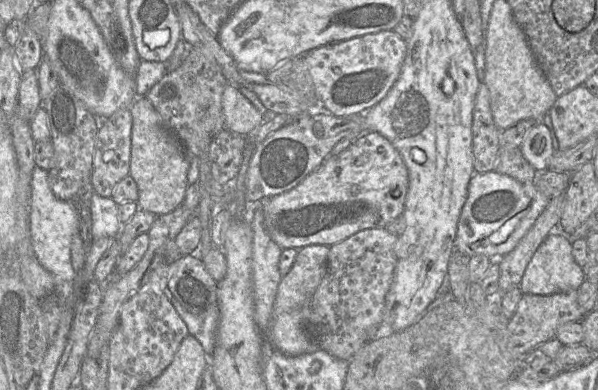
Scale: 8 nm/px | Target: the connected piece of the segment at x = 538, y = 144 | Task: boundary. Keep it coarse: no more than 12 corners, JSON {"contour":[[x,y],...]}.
{"contour":[[537,121],[520,149],[537,172],[554,153],[548,127]]}

